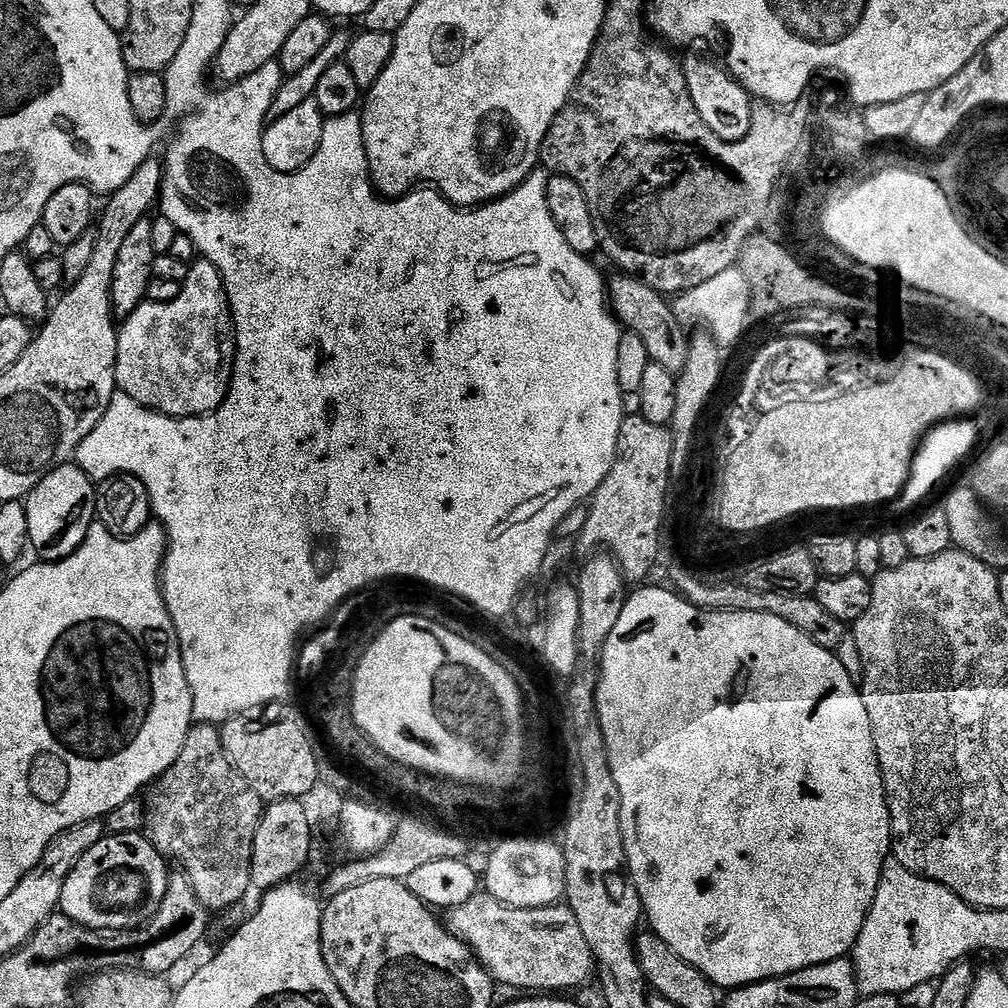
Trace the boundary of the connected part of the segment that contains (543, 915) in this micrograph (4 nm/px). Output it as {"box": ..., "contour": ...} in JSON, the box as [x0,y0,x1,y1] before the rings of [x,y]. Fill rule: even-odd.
{"box":[446,890,597,994],"contour":[[[480,890],[477,896],[469,898],[465,904],[456,902],[451,905],[452,908],[448,912],[448,920],[446,919],[446,927],[448,933],[452,936],[463,940],[473,954],[480,959],[480,964],[486,971],[491,974],[493,981],[497,985],[505,984],[508,988],[529,988],[527,991],[532,994],[566,994],[570,988],[580,988],[588,979],[593,979],[594,973],[597,971],[596,959],[592,957],[590,946],[586,942],[586,937],[582,934],[582,930],[578,927],[578,918],[574,918],[574,914],[568,909],[567,903],[557,902],[547,904],[545,908],[509,908],[507,904],[500,904],[488,891]]]}

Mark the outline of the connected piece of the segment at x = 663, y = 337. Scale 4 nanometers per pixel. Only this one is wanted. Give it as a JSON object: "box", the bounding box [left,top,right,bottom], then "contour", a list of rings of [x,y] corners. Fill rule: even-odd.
{"box":[606,274,689,373],"contour":[[[616,274],[606,288],[610,307],[619,323],[632,331],[631,335],[640,341],[640,347],[648,351],[651,363],[666,366],[666,370],[679,373],[686,366],[689,333],[684,333],[681,322],[676,319],[673,305],[645,280],[631,274]]]}

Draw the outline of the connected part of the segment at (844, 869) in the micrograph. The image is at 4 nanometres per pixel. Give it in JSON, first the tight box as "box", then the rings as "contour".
{"box":[596,586,892,990],"contour":[[[640,586],[640,587],[637,587],[637,588],[640,588],[640,589],[638,589],[638,590],[637,590],[637,592],[636,592],[636,593],[634,593],[634,594],[633,594],[633,596],[632,596],[632,593],[631,593],[631,595],[629,595],[629,596],[628,596],[628,597],[627,597],[627,599],[625,599],[625,602],[624,602],[624,609],[623,609],[623,610],[622,610],[622,614],[621,614],[621,616],[619,616],[619,618],[618,618],[618,622],[617,622],[617,624],[615,624],[615,625],[614,625],[614,630],[610,630],[610,638],[606,638],[606,642],[605,642],[605,643],[604,643],[604,648],[603,648],[603,650],[602,650],[602,651],[601,651],[601,652],[600,652],[600,658],[599,658],[599,661],[598,661],[598,683],[597,683],[597,686],[596,686],[596,705],[597,705],[597,706],[598,706],[598,714],[599,714],[599,715],[600,715],[600,725],[601,725],[601,726],[602,726],[602,730],[603,730],[603,731],[604,731],[604,741],[605,741],[605,742],[606,742],[606,750],[607,750],[607,751],[608,751],[608,761],[609,761],[609,762],[610,762],[610,770],[611,770],[611,771],[612,771],[612,773],[613,773],[613,774],[614,774],[614,782],[615,782],[615,783],[616,783],[616,785],[617,785],[617,786],[618,786],[618,794],[619,794],[619,795],[620,795],[620,825],[621,825],[621,826],[622,826],[622,838],[623,838],[623,839],[624,839],[624,858],[625,858],[625,861],[626,861],[626,871],[627,871],[627,873],[628,873],[628,875],[629,875],[629,877],[630,877],[630,879],[631,879],[631,882],[632,882],[632,884],[633,884],[633,886],[635,886],[635,887],[636,887],[636,893],[638,893],[638,895],[640,895],[640,906],[641,906],[641,909],[642,909],[642,912],[643,912],[643,915],[644,915],[644,916],[645,916],[645,917],[646,917],[646,924],[647,924],[647,927],[648,927],[648,928],[649,928],[649,929],[651,929],[651,931],[653,931],[653,932],[655,932],[655,933],[656,933],[656,936],[657,936],[657,937],[658,937],[658,938],[662,938],[662,942],[666,942],[666,946],[670,946],[670,950],[674,950],[674,954],[678,954],[678,955],[679,955],[679,956],[680,956],[680,957],[681,957],[681,958],[682,958],[682,959],[684,959],[684,960],[685,960],[685,961],[686,961],[686,963],[688,963],[688,964],[689,964],[689,965],[690,965],[690,966],[694,966],[694,967],[695,967],[695,968],[697,968],[697,969],[698,969],[698,971],[699,971],[699,972],[701,972],[701,973],[702,973],[702,975],[703,975],[703,976],[705,976],[705,977],[706,977],[706,978],[707,978],[707,979],[708,979],[708,980],[711,980],[711,981],[712,981],[712,983],[713,983],[713,985],[715,985],[715,987],[716,987],[716,988],[717,988],[717,989],[720,989],[720,990],[731,990],[731,989],[734,989],[734,988],[745,988],[745,986],[746,986],[746,985],[748,985],[748,984],[760,984],[760,983],[761,983],[761,982],[763,982],[763,981],[764,981],[764,980],[776,980],[776,979],[778,979],[778,978],[779,978],[779,976],[789,976],[789,974],[790,974],[790,973],[792,973],[792,972],[800,972],[800,971],[802,971],[802,970],[803,970],[803,968],[813,968],[813,967],[814,967],[814,966],[818,966],[818,965],[819,965],[819,964],[825,964],[825,963],[826,963],[826,962],[834,962],[834,961],[835,961],[835,960],[842,960],[842,959],[845,959],[845,957],[847,957],[847,956],[848,956],[848,955],[849,955],[849,953],[851,953],[851,952],[852,952],[852,951],[853,951],[853,948],[854,948],[854,947],[855,947],[855,945],[856,945],[856,943],[857,943],[857,942],[858,942],[858,938],[859,938],[859,935],[860,935],[860,933],[862,933],[862,928],[863,928],[863,924],[864,924],[864,923],[865,923],[865,922],[866,922],[866,918],[867,918],[867,914],[868,914],[868,912],[869,912],[869,911],[870,911],[870,910],[871,910],[871,906],[872,906],[872,903],[873,903],[873,902],[874,902],[874,900],[875,900],[875,892],[876,892],[876,891],[877,891],[877,890],[878,890],[878,886],[879,886],[879,878],[880,878],[880,875],[881,875],[881,874],[882,874],[882,870],[883,870],[883,869],[884,869],[884,861],[885,861],[885,859],[886,859],[886,857],[887,857],[887,856],[888,856],[888,855],[889,855],[889,853],[891,853],[891,850],[892,850],[892,823],[891,823],[891,822],[890,822],[890,810],[889,810],[889,809],[888,809],[888,799],[887,799],[887,798],[886,798],[886,794],[885,794],[885,793],[884,793],[884,779],[883,779],[883,778],[882,778],[882,770],[881,770],[881,769],[880,769],[880,763],[879,763],[879,762],[878,762],[878,754],[877,754],[877,753],[876,753],[876,747],[875,747],[875,746],[874,746],[874,734],[873,734],[873,733],[872,733],[872,727],[871,727],[871,726],[870,726],[870,714],[866,714],[866,706],[865,706],[865,705],[864,705],[864,703],[863,703],[863,702],[862,702],[862,698],[861,698],[861,697],[860,697],[860,690],[859,690],[859,687],[858,687],[858,684],[857,684],[857,681],[856,681],[856,680],[855,680],[855,679],[854,679],[854,677],[852,677],[852,675],[850,675],[850,673],[848,673],[848,672],[847,672],[847,670],[846,670],[846,668],[845,668],[845,666],[843,666],[843,663],[842,663],[842,662],[841,662],[841,661],[840,661],[840,660],[839,660],[839,658],[838,658],[838,656],[837,656],[837,653],[836,653],[836,652],[831,652],[831,651],[830,651],[830,650],[826,650],[826,649],[825,649],[825,648],[823,648],[823,647],[822,647],[822,646],[818,646],[818,642],[814,642],[814,641],[813,641],[813,640],[811,640],[811,639],[810,639],[810,638],[806,638],[806,634],[802,634],[802,630],[798,630],[798,626],[790,626],[790,622],[782,622],[782,618],[774,618],[774,614],[754,614],[754,613],[753,613],[753,612],[722,612],[722,611],[719,611],[719,610],[705,610],[705,609],[702,609],[702,608],[695,608],[695,607],[694,607],[694,605],[693,605],[693,604],[692,604],[692,603],[690,603],[690,601],[688,601],[688,600],[685,600],[685,599],[684,599],[684,597],[683,597],[683,596],[681,596],[681,595],[679,595],[679,594],[677,594],[677,593],[676,593],[676,592],[675,592],[675,591],[672,591],[672,590],[669,590],[669,592],[667,592],[667,590],[666,590],[666,589],[664,589],[664,588],[644,588],[644,587],[648,587],[648,586]]]}

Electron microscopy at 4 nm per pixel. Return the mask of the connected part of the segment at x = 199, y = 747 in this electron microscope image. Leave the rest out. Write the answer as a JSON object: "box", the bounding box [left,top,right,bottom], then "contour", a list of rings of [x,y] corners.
{"box":[146,723,266,913],"contour":[[[197,723],[182,746],[182,754],[166,770],[151,789],[152,797],[146,800],[146,835],[160,855],[181,864],[194,894],[213,913],[232,908],[252,888],[252,847],[254,830],[264,816],[266,801],[238,774],[220,745],[220,728],[215,724]]]}

